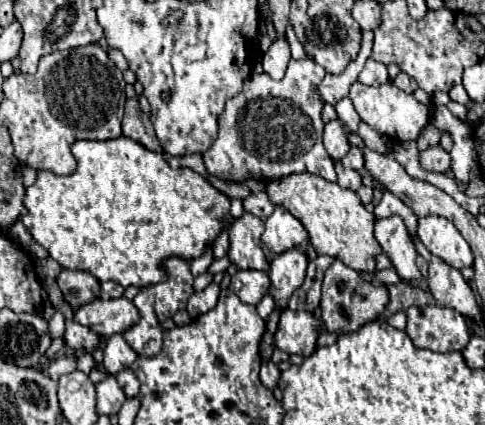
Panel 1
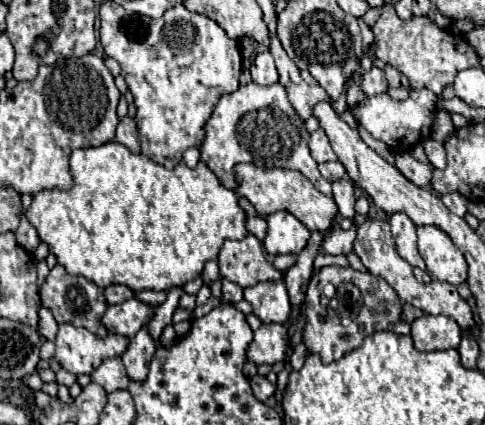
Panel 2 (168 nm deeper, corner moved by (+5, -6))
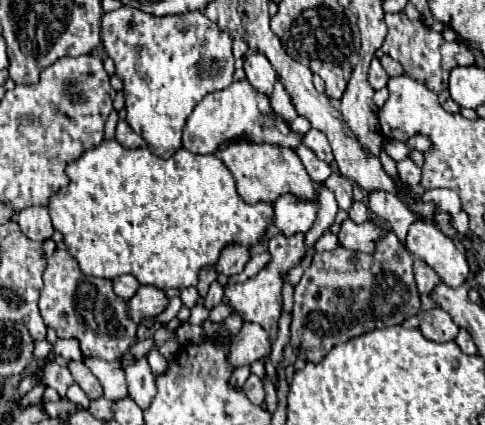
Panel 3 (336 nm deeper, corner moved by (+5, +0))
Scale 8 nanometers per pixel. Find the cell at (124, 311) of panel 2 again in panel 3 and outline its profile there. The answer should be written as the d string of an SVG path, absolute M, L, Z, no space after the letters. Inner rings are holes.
M142 285L136 295L132 299L128 299L128 317L134 323L142 323L146 319L158 317L168 305L168 299L164 295L164 291L150 287L150 285Z

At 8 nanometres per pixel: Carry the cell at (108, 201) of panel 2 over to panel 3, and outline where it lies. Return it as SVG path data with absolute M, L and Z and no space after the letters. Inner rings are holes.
M116 139L102 141L98 147L86 149L68 165L70 185L56 191L48 201L54 229L64 235L68 253L78 261L84 275L114 279L134 275L140 285L158 289L184 289L198 283L198 271L218 261L220 251L228 243L254 245L272 221L272 205L244 203L236 193L236 181L226 165L216 157L194 155L178 149L172 159L160 159L148 147L126 149Z

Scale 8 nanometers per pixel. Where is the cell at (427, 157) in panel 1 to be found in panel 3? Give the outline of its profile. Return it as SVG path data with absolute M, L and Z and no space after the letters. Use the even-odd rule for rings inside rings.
M402 159L402 161L398 161L398 177L400 177L406 185L414 187L414 185L420 183L422 169L420 169L412 159Z

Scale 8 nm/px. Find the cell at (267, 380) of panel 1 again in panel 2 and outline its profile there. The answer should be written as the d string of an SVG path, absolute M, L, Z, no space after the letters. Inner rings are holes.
M262 375L252 377L250 379L250 385L252 385L252 393L254 393L254 397L258 401L266 401L268 397L274 395L274 385L266 377L262 377Z

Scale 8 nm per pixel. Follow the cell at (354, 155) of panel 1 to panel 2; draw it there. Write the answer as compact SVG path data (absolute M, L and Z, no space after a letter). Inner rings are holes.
M334 161L334 163L320 163L318 165L320 169L320 175L328 181L336 181L336 179L342 179L346 175L344 171L344 165L340 161Z

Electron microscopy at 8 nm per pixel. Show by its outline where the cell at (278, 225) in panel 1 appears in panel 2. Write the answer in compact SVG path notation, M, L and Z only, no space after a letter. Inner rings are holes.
M276 211L270 213L266 221L268 221L268 233L264 239L264 247L268 253L272 255L300 253L306 247L310 239L310 231L292 213Z

